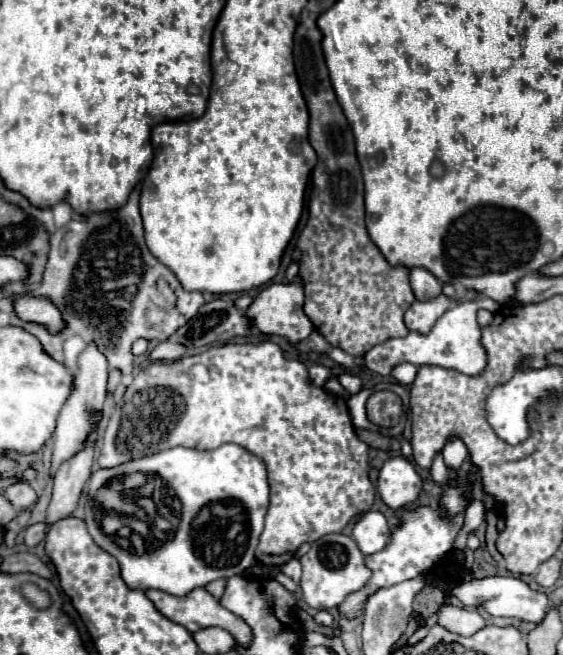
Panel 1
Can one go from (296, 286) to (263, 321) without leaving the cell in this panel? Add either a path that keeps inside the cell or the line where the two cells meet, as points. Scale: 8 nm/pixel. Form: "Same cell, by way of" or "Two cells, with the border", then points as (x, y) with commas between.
Same cell, by way of (280, 307)

